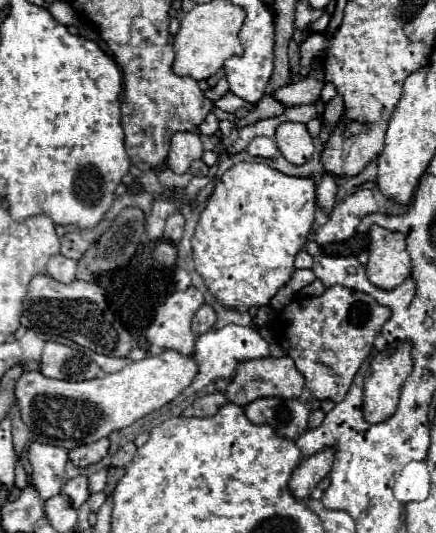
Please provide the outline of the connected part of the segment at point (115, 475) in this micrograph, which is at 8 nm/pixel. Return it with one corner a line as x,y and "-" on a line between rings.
109,467
109,469
107,469
107,485
105,485
103,493
105,493
105,495
111,495
113,489
115,489
115,485
117,485
117,481
119,481
123,475
125,475
125,469
123,469
123,467

